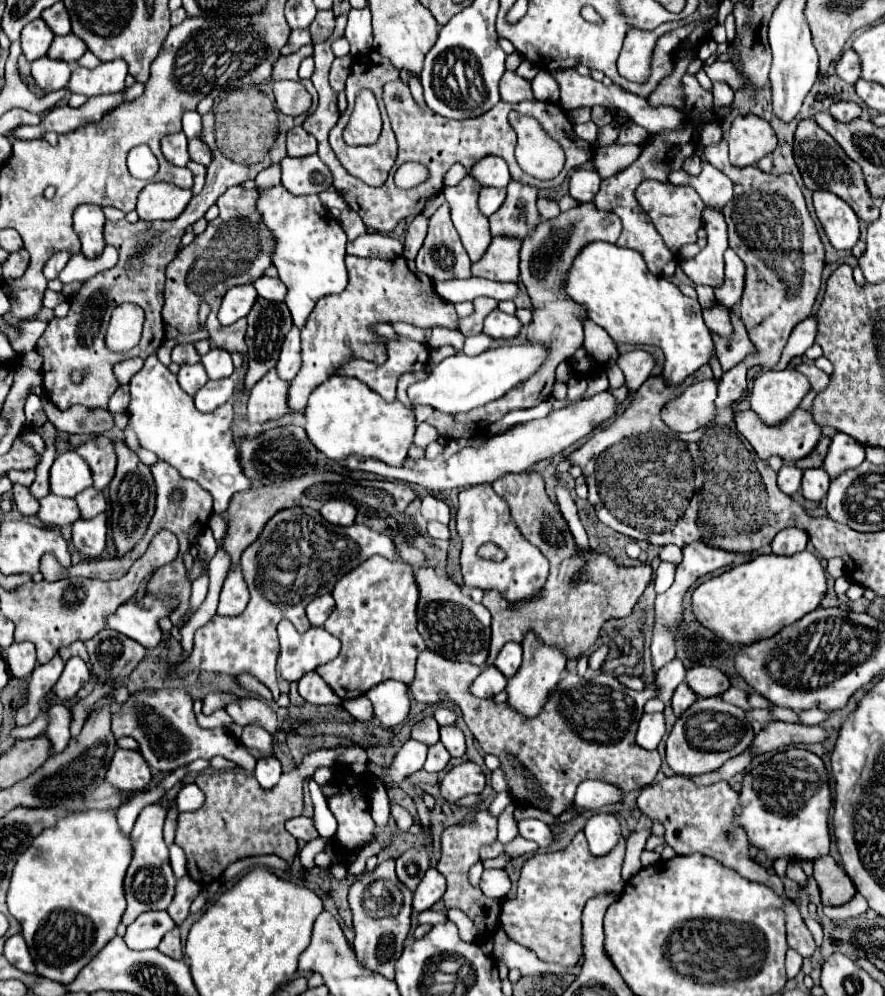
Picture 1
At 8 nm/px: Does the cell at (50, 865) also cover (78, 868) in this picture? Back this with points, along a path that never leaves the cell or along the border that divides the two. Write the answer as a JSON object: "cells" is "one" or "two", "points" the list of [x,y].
{"cells":"one","points":[[63,869]]}

